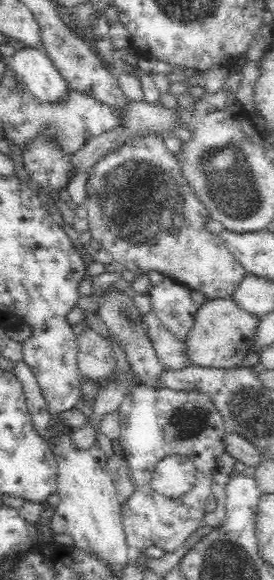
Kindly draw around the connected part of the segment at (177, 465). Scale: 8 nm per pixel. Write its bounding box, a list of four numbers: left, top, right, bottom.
[151,454,194,497]

